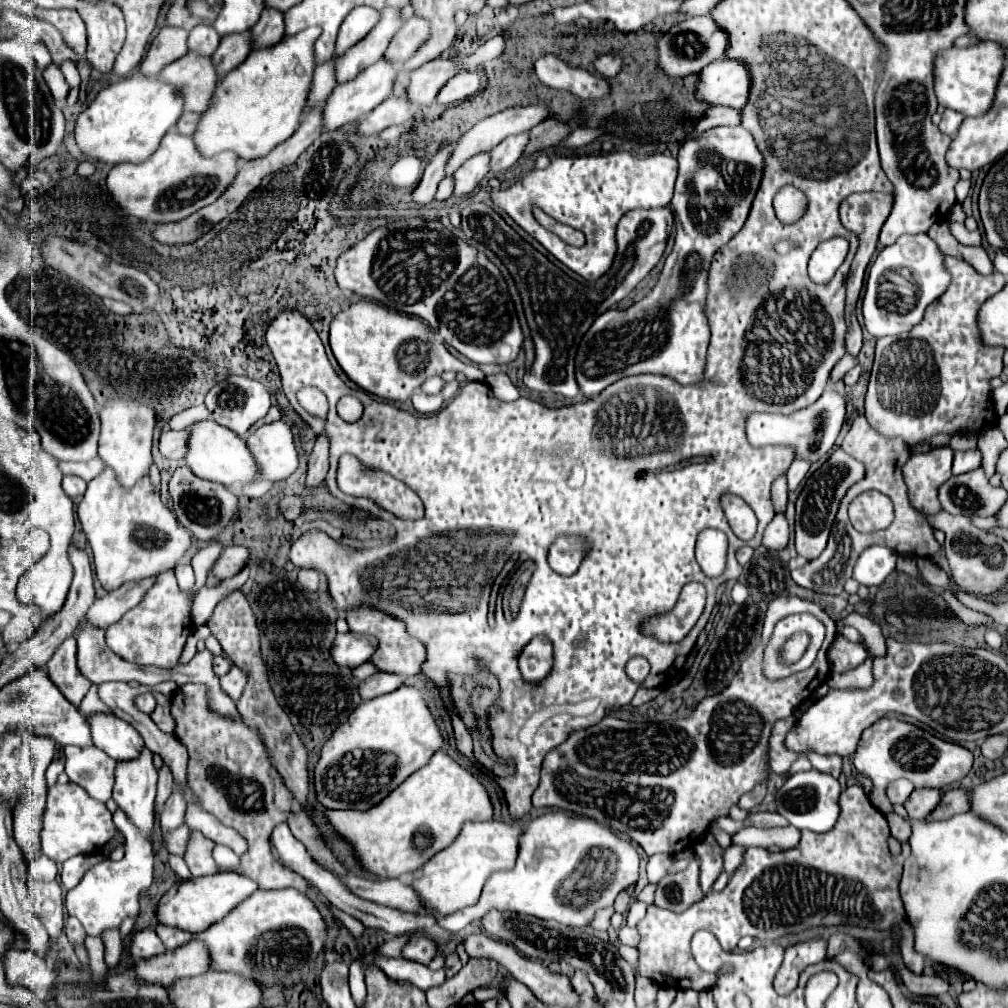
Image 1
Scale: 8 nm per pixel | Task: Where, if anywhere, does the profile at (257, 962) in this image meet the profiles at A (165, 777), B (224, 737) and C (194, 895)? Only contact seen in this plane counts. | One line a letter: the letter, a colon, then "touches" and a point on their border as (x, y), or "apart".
A: apart
B: touches (284, 888)
C: touches (226, 913)

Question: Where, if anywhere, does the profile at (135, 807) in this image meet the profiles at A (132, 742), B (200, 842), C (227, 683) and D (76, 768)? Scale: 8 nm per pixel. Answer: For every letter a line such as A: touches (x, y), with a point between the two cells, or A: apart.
A: touches (133, 756)
B: apart
C: apart
D: touches (114, 778)

